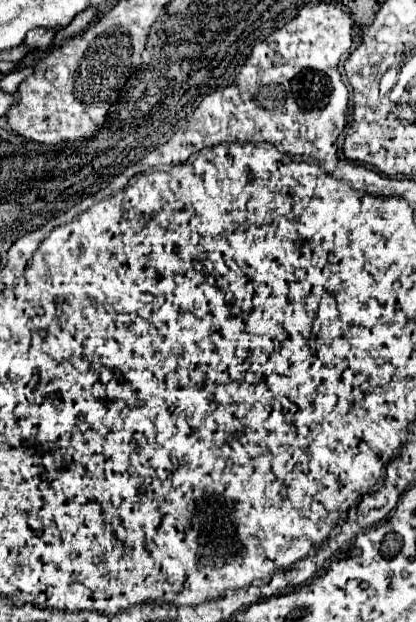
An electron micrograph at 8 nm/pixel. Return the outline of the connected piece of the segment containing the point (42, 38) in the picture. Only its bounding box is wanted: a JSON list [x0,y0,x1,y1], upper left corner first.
[25,29,57,49]

